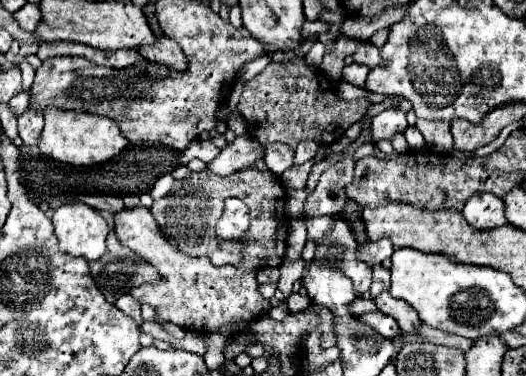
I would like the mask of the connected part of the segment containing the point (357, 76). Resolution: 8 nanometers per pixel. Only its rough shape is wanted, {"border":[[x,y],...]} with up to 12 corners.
{"border":[[345,65],[343,81],[365,87],[369,67]]}

